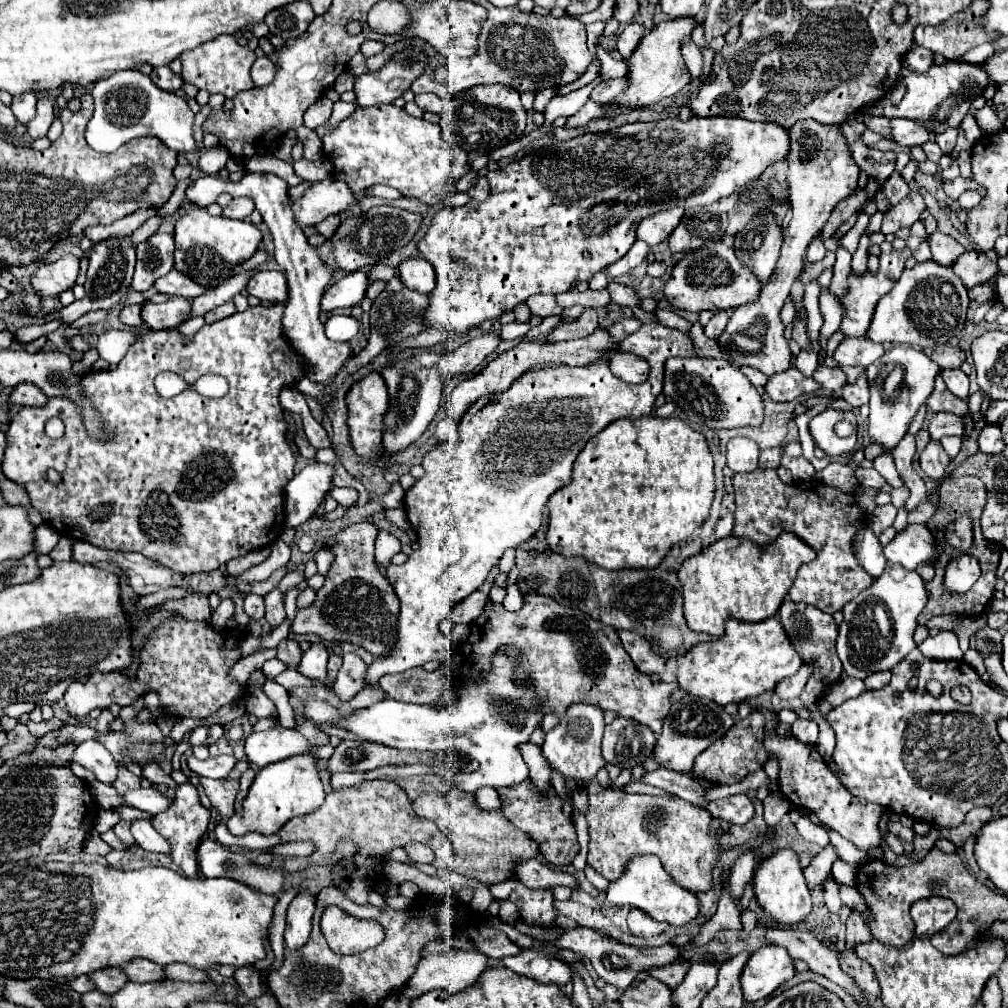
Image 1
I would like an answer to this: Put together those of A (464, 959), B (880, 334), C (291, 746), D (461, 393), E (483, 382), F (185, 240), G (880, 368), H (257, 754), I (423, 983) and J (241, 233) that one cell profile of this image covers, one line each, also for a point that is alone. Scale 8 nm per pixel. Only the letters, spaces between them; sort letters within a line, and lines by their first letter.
A I
B
C H
D E
F J
G

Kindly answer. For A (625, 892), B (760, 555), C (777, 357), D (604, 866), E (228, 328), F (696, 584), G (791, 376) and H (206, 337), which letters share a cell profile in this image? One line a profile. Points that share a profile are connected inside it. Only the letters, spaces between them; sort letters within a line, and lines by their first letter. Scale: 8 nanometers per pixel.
A
B F
C
D
E H
G

